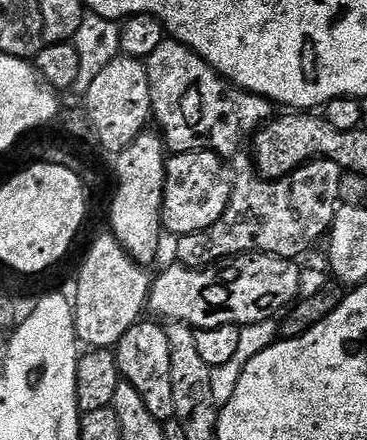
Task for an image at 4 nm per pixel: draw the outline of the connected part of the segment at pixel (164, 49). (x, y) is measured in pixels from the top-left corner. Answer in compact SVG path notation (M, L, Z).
M165 38L159 47L151 53L147 59L144 60L146 68L148 69L148 89L152 93L152 109L150 114L153 122L158 122L157 130L160 132L163 144L170 153L188 153L189 151L215 151L222 159L226 160L231 172L232 182L234 188L230 194L230 200L228 201L228 209L224 209L224 217L220 217L220 221L216 221L216 225L212 225L208 229L203 231L197 231L191 235L177 236L176 243L178 243L178 259L177 262L183 267L212 267L215 263L220 263L228 259L233 259L236 255L253 255L255 253L259 255L278 255L282 259L297 260L298 255L302 255L310 246L313 245L317 239L325 240L327 238L330 226L334 223L334 218L338 212L340 206L340 181L343 177L343 169L340 165L336 165L332 161L327 159L315 159L311 162L304 164L302 167L297 167L290 175L285 175L282 179L277 181L271 181L263 179L258 174L254 160L252 158L252 151L249 146L246 147L242 142L249 140L253 136L254 132L258 130L260 125L265 125L275 118L276 107L270 100L266 99L263 95L253 95L250 91L243 91L235 83L229 83L229 81L222 76L216 69L212 69L212 65L208 65L208 61L204 61L194 52L191 47L185 47L178 39Z

